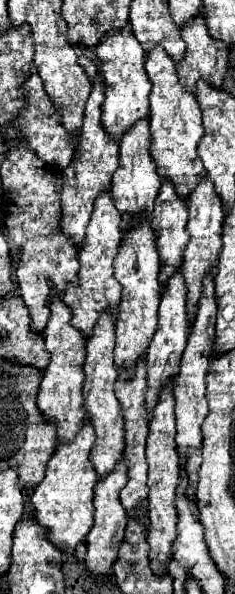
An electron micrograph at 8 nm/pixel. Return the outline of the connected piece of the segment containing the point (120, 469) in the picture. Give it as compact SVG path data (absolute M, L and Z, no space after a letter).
M119 460L115 470L105 480L99 480L95 486L95 500L93 500L95 526L87 536L87 556L85 556L87 570L95 576L111 576L113 564L117 560L117 550L123 542L123 532L127 526L127 514L119 502L119 492L125 486L125 482L127 482L127 466L125 466L125 460Z

